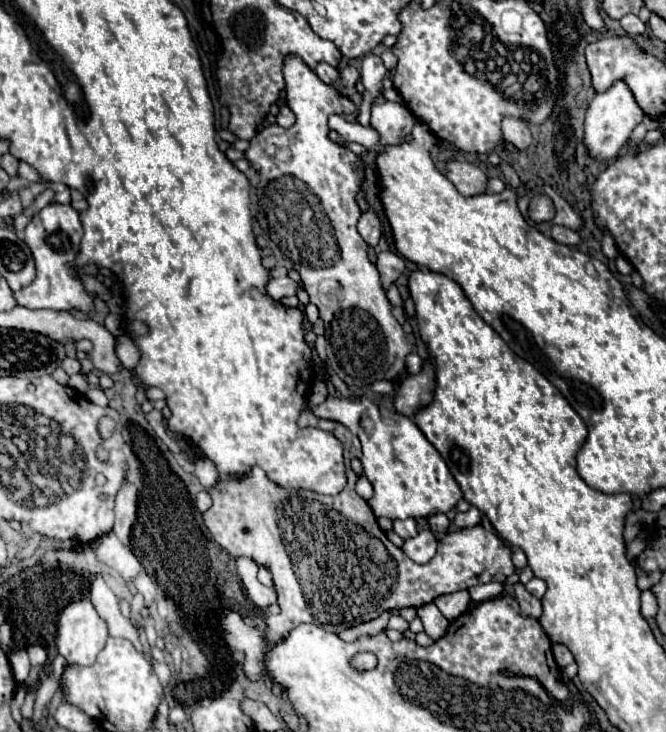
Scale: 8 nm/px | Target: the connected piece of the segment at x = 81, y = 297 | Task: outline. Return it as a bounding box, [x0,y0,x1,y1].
[15,203,97,315]

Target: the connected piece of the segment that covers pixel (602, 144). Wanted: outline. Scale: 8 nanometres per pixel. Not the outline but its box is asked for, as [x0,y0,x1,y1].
[585,81,643,159]

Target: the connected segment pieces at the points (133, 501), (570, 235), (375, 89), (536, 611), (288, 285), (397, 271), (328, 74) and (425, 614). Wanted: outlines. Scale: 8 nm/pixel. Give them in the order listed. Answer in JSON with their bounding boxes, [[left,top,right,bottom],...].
[[113,473,137,545],[551,225,579,247],[355,53,388,127],[515,583,543,619],[265,277,297,299],[377,251,405,291],[315,63,339,85],[417,603,449,641]]

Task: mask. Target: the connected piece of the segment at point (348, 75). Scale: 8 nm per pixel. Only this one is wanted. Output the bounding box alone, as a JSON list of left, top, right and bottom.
[341,67,359,89]

